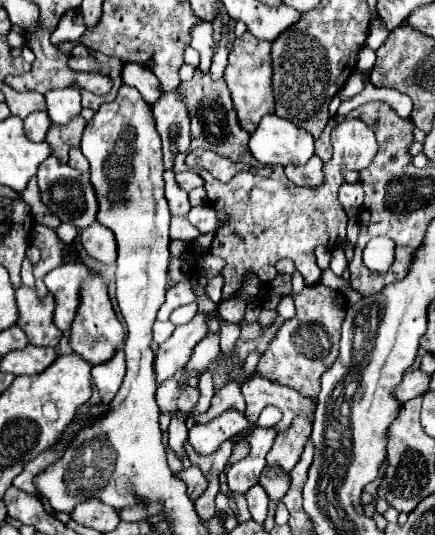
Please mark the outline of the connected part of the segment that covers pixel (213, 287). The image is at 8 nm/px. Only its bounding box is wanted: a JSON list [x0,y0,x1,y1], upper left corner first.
[205,275,224,304]

